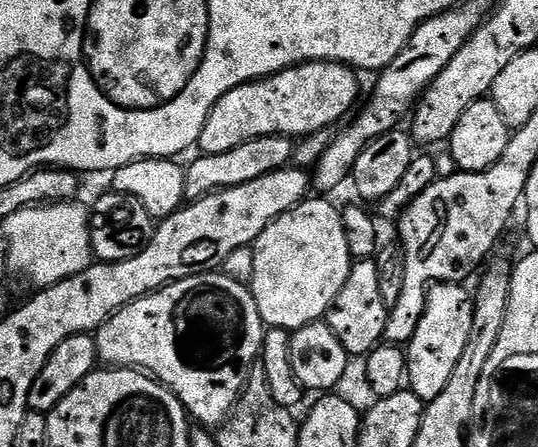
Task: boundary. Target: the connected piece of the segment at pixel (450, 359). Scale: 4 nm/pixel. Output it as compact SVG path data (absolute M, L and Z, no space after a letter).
M435 282L426 293L424 314L416 334L405 345L406 375L409 387L417 396L433 398L440 394L464 354L464 346L472 334L474 317L474 292L466 289L462 282Z

